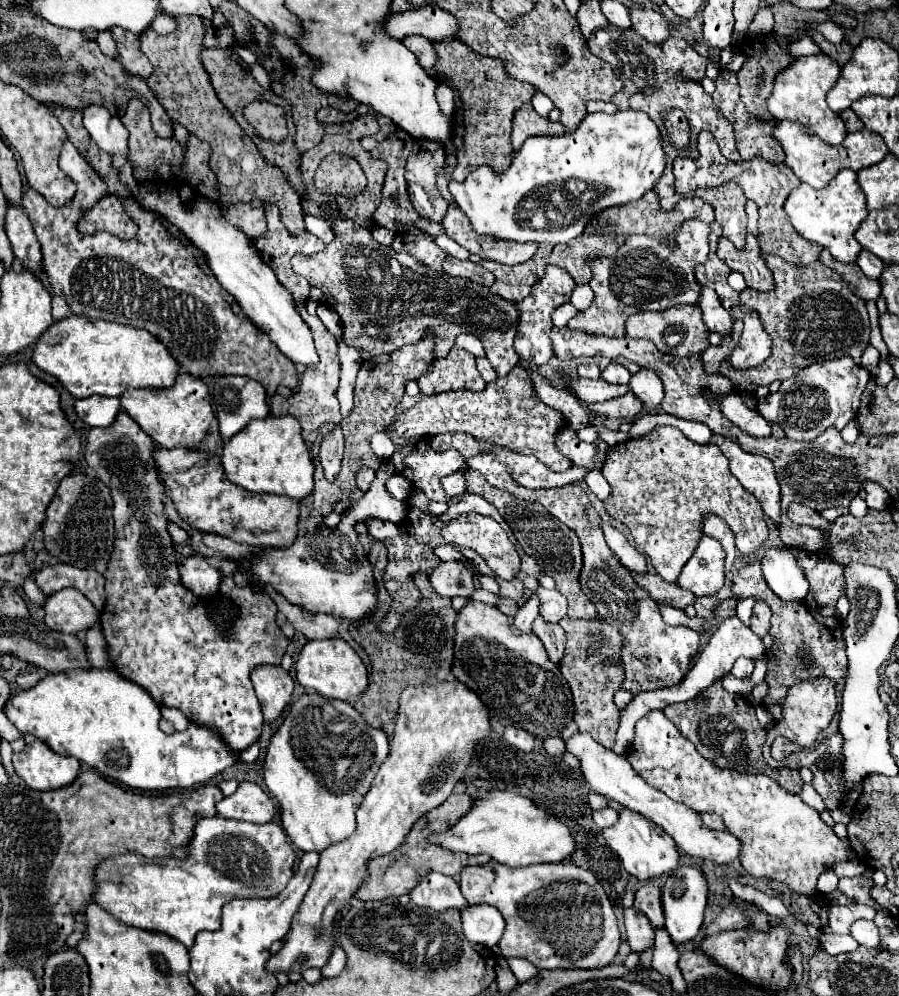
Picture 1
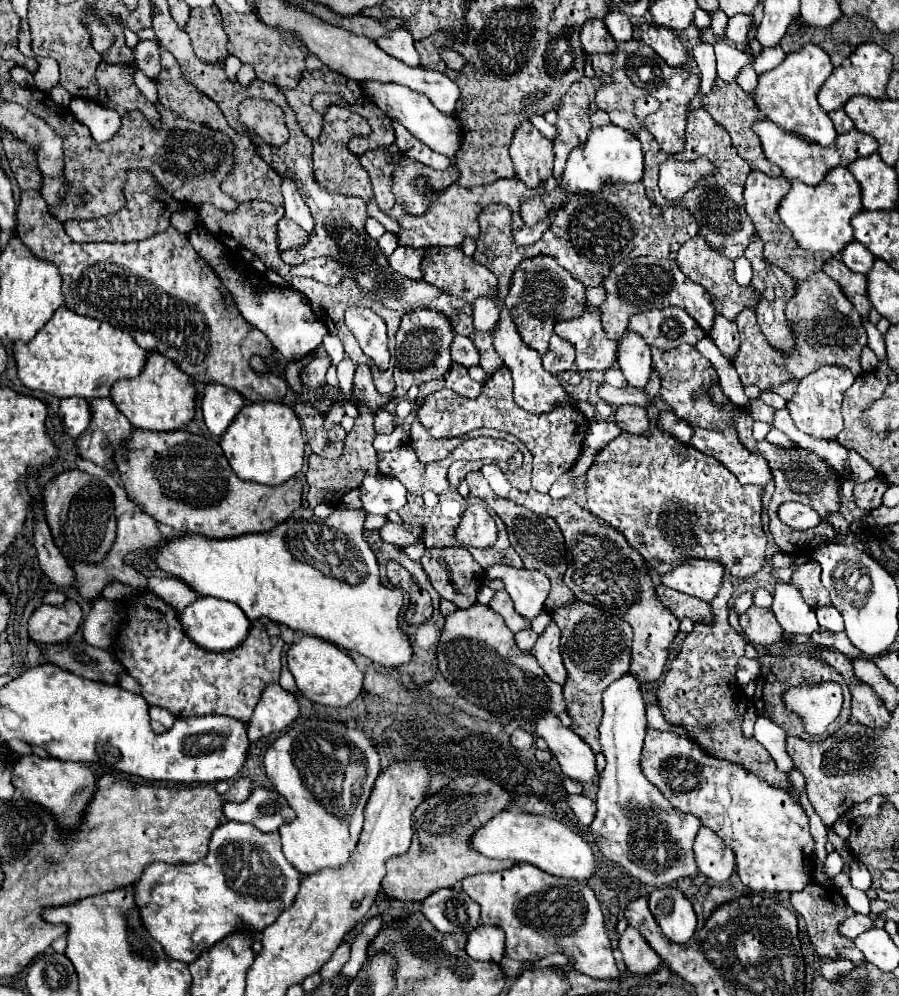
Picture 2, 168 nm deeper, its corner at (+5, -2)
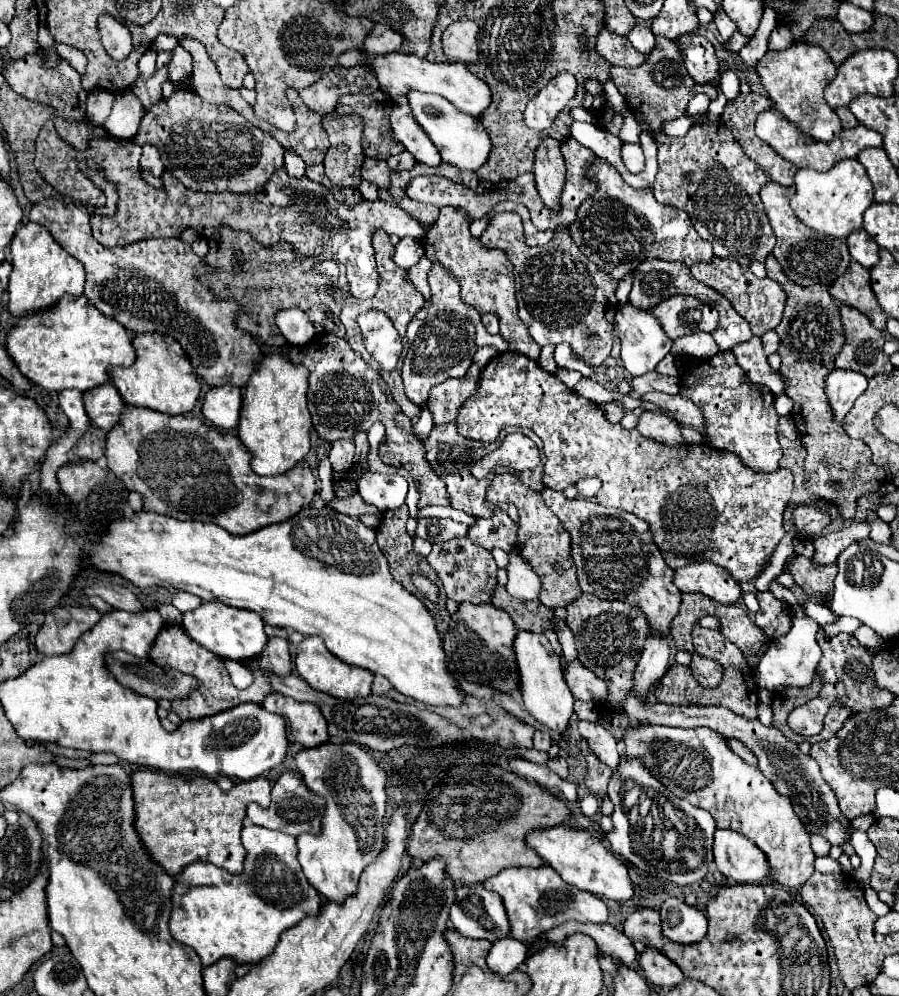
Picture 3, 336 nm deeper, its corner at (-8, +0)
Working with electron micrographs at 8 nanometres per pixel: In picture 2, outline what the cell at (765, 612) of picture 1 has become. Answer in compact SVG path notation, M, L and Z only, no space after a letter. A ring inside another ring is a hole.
M750 606L740 616L740 626L744 628L748 640L756 646L770 646L782 638L782 626L770 608Z

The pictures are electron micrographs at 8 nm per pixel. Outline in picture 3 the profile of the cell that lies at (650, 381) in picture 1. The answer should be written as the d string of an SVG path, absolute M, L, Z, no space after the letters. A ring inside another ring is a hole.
M625 302L625 304L619 306L617 316L615 316L615 332L617 332L617 338L621 340L623 366L633 376L643 376L643 374L655 370L655 366L671 352L671 346L673 346L673 340L667 338L659 320L645 310L639 310L637 306L631 306L631 302Z

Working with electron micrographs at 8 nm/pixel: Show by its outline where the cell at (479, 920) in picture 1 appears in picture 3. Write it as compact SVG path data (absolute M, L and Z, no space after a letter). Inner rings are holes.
M503 938L493 944L489 956L487 956L487 966L499 974L499 976L509 976L515 972L527 958L527 946L515 938Z

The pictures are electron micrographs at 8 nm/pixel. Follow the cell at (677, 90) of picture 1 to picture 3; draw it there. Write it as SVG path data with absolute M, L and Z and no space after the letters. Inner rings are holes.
M717 120L717 122L693 126L689 134L681 140L669 140L669 136L659 134L657 144L659 144L659 156L657 156L659 172L653 186L655 198L661 204L685 210L699 236L713 246L715 256L735 260L743 266L749 266L751 262L765 262L765 258L771 254L775 246L775 234L763 210L759 190L769 182L769 178L763 174L761 166L757 166L751 158L743 154L731 130L721 120Z

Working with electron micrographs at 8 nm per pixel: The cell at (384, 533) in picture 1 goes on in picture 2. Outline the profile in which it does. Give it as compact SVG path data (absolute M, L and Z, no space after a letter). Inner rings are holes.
M388 522L380 528L380 536L384 542L390 542L394 546L400 546L400 548L406 548L408 544L414 544L418 542L422 534L422 528L420 526L408 526L408 524L394 524L394 522Z

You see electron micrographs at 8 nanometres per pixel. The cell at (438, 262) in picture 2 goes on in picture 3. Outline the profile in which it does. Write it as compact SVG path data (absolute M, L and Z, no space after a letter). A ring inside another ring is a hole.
M453 206L441 208L437 222L429 228L425 236L427 258L441 262L449 272L459 278L461 284L461 300L471 304L481 314L495 314L501 322L501 336L509 342L509 350L525 354L537 360L541 346L529 336L527 326L517 316L517 300L515 300L515 282L513 282L513 268L507 254L499 248L487 250L477 238L471 236L467 222L467 214L463 210L455 210Z

